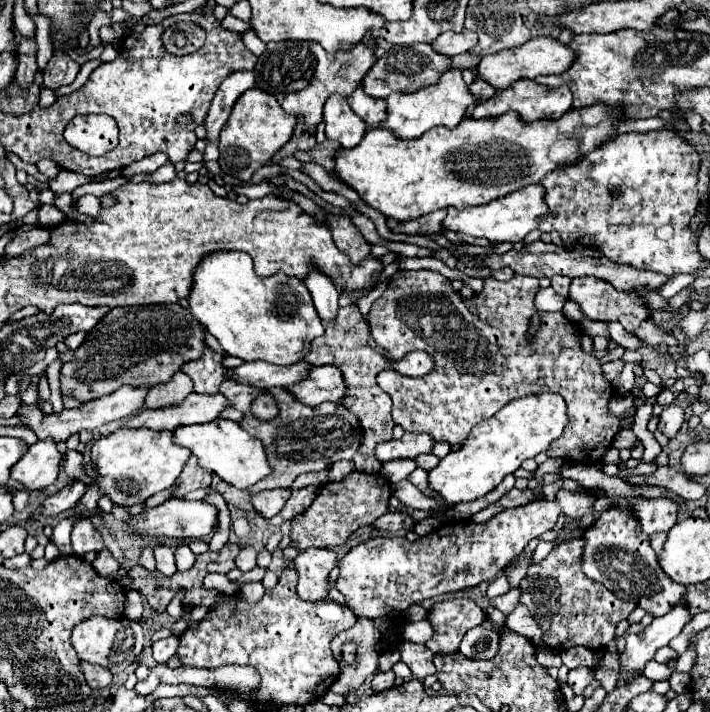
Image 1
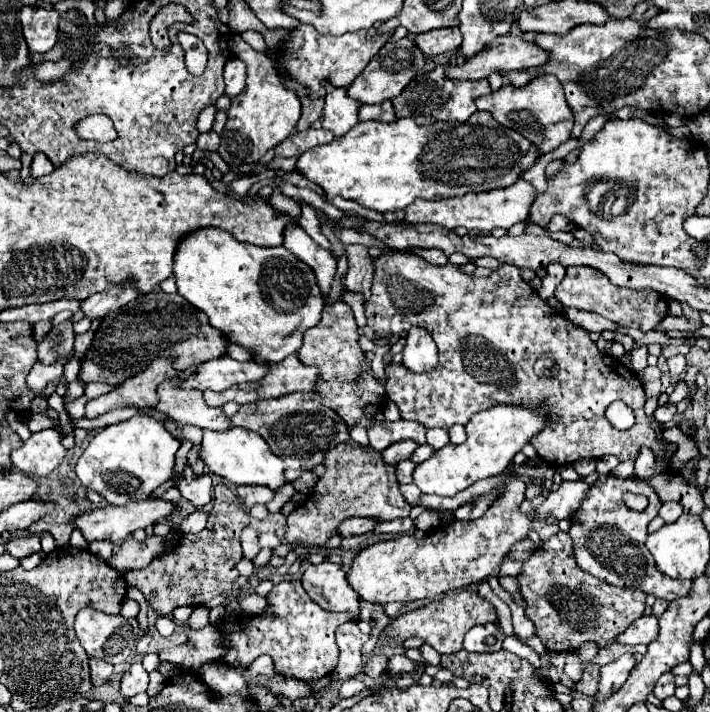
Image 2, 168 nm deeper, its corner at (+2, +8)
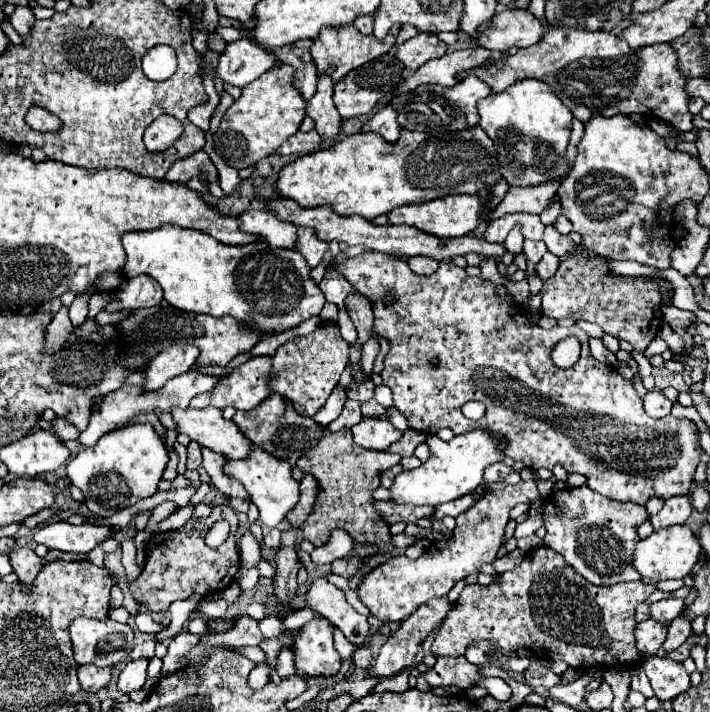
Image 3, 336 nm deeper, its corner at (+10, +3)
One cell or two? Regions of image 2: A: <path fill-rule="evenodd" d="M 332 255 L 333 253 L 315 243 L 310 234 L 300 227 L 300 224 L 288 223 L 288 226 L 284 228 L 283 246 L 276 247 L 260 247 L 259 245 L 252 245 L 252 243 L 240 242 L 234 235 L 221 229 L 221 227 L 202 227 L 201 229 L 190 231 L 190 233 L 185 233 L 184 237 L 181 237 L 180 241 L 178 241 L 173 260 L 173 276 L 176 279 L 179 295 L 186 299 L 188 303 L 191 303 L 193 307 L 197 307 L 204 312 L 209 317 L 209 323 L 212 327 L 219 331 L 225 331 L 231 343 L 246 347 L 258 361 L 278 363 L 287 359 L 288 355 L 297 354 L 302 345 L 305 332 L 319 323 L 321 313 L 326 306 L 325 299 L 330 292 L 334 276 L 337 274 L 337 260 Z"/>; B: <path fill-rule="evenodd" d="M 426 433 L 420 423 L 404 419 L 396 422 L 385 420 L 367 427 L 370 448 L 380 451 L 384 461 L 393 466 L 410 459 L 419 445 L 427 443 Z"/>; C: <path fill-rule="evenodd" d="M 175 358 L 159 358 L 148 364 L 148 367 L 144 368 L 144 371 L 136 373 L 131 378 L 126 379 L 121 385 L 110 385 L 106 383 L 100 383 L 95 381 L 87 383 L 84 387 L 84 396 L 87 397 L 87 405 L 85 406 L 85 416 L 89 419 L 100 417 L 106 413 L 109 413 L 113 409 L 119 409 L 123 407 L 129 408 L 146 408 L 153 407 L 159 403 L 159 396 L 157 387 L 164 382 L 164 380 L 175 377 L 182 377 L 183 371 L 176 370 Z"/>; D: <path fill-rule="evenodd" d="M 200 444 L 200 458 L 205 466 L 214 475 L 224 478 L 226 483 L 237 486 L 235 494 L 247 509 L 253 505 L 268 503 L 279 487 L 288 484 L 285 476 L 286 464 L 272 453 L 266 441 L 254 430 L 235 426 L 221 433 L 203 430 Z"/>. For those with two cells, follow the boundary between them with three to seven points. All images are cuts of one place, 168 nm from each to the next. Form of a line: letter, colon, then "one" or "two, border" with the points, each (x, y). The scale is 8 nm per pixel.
A: two, border (283, 247), (290, 250), (313, 271), (321, 293), (325, 297)
B: two, border (418, 445), (412, 439), (404, 439), (393, 442), (380, 451)
C: two, border (119, 386), (103, 393), (87, 400)
D: two, border (237, 486), (240, 484), (265, 485), (274, 492)

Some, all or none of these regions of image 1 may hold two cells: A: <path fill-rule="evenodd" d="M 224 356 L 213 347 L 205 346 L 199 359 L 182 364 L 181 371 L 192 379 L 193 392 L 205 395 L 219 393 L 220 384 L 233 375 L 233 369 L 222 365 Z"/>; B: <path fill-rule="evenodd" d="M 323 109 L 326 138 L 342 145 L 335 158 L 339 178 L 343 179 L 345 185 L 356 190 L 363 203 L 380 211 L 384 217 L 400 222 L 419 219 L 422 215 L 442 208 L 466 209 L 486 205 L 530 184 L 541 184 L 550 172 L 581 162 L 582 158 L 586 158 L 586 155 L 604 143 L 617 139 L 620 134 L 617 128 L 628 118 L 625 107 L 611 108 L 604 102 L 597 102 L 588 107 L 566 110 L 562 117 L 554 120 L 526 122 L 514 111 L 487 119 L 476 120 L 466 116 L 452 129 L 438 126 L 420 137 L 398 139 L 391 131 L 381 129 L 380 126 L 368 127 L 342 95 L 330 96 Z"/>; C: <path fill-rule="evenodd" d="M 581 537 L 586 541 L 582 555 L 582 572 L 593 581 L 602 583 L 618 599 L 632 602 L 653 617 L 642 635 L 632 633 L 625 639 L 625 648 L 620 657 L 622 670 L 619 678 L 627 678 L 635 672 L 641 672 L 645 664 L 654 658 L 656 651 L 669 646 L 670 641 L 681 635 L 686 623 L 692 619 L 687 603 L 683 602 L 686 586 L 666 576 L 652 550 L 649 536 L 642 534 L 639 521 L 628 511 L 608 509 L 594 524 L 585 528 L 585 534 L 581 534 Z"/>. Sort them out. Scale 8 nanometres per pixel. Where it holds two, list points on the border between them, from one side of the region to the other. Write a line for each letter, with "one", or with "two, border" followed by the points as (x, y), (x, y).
A: one
B: two, border (368, 127), (362, 138), (355, 145), (349, 148), (342, 148)
C: two, border (682, 602), (675, 603), (664, 614), (653, 618)

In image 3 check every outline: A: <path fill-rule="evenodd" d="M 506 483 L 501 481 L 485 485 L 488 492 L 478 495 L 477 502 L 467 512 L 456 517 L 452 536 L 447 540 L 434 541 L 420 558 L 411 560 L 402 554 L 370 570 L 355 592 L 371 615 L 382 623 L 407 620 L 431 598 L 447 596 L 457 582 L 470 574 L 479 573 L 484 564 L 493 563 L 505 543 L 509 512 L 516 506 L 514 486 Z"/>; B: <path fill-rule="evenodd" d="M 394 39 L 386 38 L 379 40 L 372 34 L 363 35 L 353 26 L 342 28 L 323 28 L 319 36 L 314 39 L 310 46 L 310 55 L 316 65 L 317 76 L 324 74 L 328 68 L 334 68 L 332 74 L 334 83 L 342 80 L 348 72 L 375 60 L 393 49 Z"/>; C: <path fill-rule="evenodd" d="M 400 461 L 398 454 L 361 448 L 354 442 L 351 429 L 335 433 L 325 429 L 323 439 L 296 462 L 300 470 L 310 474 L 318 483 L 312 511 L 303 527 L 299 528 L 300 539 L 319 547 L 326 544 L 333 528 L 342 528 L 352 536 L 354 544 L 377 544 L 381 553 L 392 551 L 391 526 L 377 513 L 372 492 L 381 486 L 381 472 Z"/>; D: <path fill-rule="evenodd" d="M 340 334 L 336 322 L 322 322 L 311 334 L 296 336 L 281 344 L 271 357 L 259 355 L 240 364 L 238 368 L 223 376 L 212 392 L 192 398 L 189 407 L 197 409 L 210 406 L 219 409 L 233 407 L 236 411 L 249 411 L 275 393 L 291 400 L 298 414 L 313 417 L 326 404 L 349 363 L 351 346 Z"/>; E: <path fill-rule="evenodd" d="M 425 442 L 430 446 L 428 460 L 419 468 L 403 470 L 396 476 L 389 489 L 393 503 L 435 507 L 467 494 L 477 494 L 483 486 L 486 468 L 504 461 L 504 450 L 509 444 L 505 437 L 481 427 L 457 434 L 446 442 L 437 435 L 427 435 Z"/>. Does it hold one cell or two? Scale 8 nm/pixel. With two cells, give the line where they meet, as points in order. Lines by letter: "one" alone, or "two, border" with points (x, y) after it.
A: one
B: one
C: one
D: two, border (271, 357), (272, 376), (268, 387), (272, 392)
E: one

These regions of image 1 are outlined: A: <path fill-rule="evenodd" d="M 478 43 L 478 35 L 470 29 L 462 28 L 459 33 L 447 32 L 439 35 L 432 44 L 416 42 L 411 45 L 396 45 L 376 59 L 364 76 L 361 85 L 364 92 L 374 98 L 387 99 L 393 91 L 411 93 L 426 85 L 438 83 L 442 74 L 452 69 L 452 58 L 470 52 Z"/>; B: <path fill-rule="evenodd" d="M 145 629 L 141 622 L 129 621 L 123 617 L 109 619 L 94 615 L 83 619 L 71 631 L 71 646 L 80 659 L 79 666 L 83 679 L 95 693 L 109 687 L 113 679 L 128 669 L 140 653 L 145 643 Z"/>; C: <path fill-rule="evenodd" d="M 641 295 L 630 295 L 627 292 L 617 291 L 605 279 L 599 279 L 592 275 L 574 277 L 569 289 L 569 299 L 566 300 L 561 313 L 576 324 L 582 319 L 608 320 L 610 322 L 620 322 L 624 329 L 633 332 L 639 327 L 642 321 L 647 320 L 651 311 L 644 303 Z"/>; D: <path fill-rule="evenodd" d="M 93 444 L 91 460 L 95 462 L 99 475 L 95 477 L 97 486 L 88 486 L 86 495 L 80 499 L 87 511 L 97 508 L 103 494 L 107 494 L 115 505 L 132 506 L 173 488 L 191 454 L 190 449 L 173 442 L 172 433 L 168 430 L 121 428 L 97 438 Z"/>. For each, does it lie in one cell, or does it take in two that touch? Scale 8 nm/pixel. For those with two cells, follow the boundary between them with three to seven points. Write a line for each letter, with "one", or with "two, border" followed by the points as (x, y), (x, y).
A: two, border (430, 46), (441, 52), (451, 58)
B: two, border (81, 661), (86, 660), (103, 666), (114, 677)
C: two, border (569, 298), (579, 307), (586, 317)
D: one

